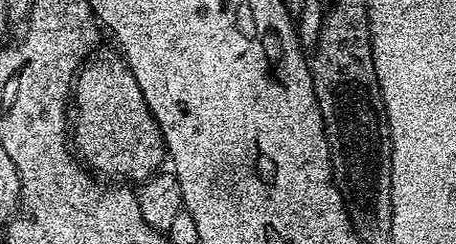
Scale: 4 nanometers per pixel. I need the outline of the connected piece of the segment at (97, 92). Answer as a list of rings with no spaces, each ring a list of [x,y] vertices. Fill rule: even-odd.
[[[97,51],[76,74],[70,97],[70,144],[93,173],[116,182],[143,182],[165,163],[164,135],[123,55],[113,52]]]

